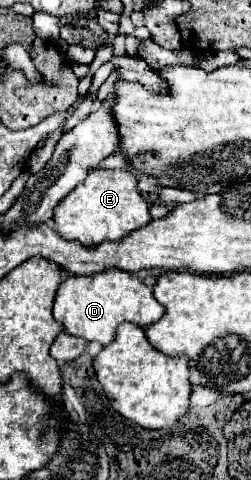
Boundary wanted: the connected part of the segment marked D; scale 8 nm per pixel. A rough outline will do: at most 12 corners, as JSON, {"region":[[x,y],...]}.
{"region":[[120,268],[62,280],[54,318],[108,346],[122,322],[164,314]]}

